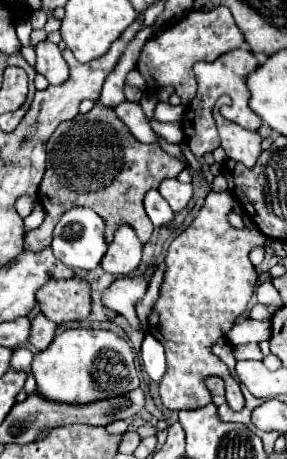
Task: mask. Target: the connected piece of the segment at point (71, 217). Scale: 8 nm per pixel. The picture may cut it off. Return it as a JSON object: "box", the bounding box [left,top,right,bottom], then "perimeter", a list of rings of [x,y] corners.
{"box":[52,206,108,270],"perimeter":[[[82,206],[68,210],[54,228],[54,240],[52,240],[54,256],[58,260],[62,260],[68,268],[94,270],[108,250],[108,244],[106,244],[106,238],[104,238],[104,228],[106,228],[104,220],[94,210],[82,208]]]}

